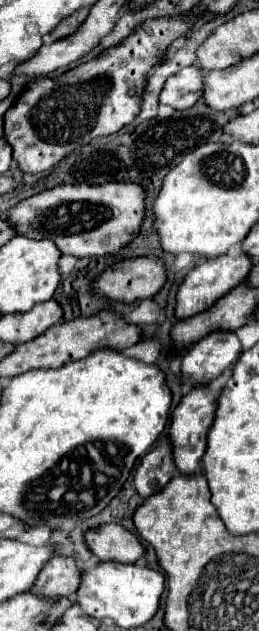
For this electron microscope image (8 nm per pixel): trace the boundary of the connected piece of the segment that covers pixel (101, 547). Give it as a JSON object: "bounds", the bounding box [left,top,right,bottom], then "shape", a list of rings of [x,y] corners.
{"bounds":[85,523,145,563],"shape":[[[105,523],[87,531],[85,545],[101,561],[135,563],[145,553],[139,539],[117,523]]]}

